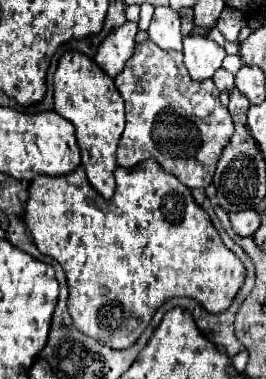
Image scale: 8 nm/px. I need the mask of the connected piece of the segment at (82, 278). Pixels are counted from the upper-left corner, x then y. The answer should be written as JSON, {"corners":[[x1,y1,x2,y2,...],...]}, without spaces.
{"corners":[[149,159,149,161,145,161,145,163,139,163,139,165,133,167,133,169,118,167,114,172,114,177,116,188,115,195,113,195,111,201,105,201,105,199,91,187,91,183,87,181,87,175,85,175,83,165,79,165,73,173,63,175,63,177,37,175,37,177,31,181,31,185,29,185,29,201,27,201,27,205,25,205,25,223,27,223,29,231,31,231,31,237,33,237,35,245,37,245,37,249,39,249,43,255,53,257,53,259,63,267,63,271,65,271,65,275,67,275,67,285,69,285,69,315,71,315,71,319,73,319,73,325,75,325,83,335,93,337,93,339,99,341,101,345,107,345,107,347,113,347,113,349,127,349,127,347,131,347,131,345,139,339,139,335,145,331,145,327,149,325,151,317,155,315,155,309,159,309,165,301,169,301,169,299,173,299,173,297,191,297,191,299,199,301,209,313,221,313,221,311,225,311,225,309,233,303,237,291,241,289,241,285,243,285,243,281,245,281,245,267,243,267,241,259,237,259,237,255,235,255,233,251,229,251,229,249,223,245,223,241,221,241,217,229,213,227,213,223,211,223,207,211,201,209,201,207,195,203,195,199,193,199,193,195,191,195,191,189,185,187,185,185,181,185,181,181,179,181,177,177,165,173,153,159]]}

